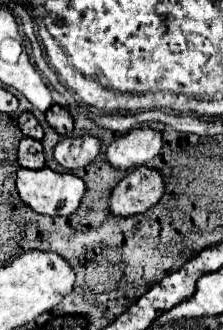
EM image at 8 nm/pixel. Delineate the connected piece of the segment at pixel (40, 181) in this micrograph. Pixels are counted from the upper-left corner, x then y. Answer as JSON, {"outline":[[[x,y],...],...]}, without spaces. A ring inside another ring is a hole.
{"outline":[[[49,168],[41,170],[17,170],[17,194],[19,198],[37,214],[47,216],[69,216],[77,210],[83,194],[85,182],[75,174],[59,174]],[[63,202],[63,208],[57,210],[57,204]]]}

